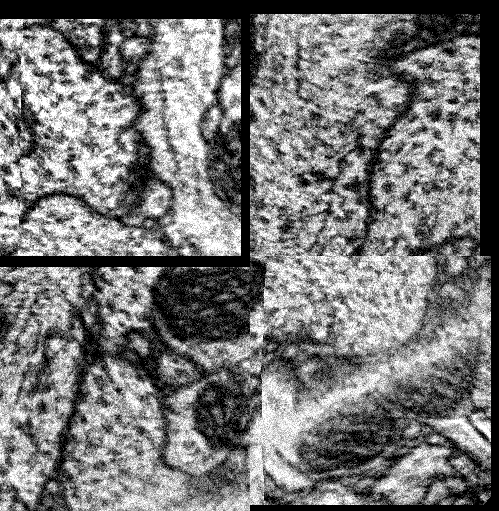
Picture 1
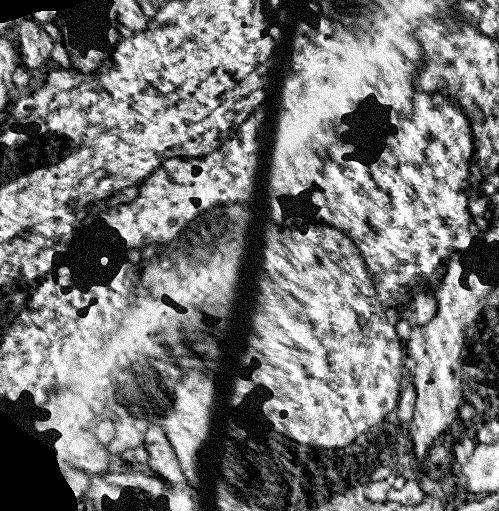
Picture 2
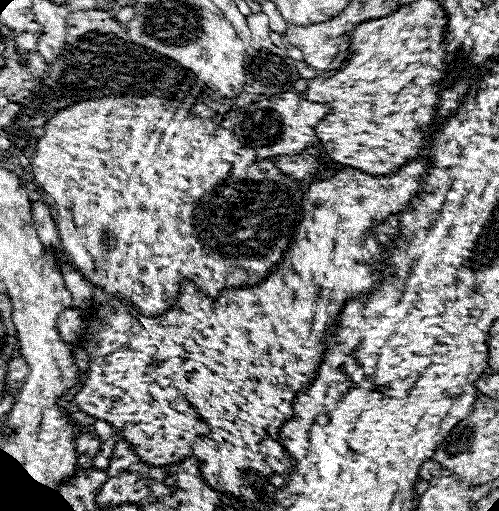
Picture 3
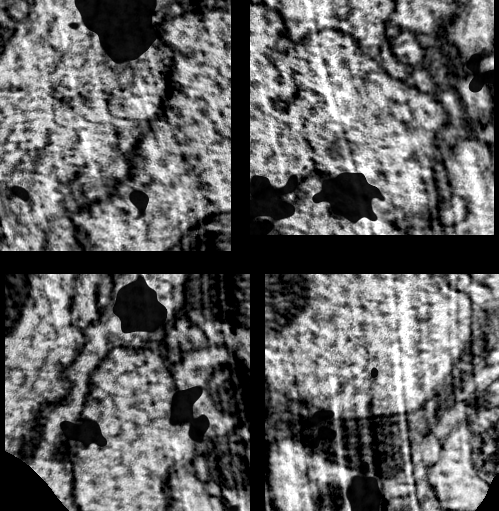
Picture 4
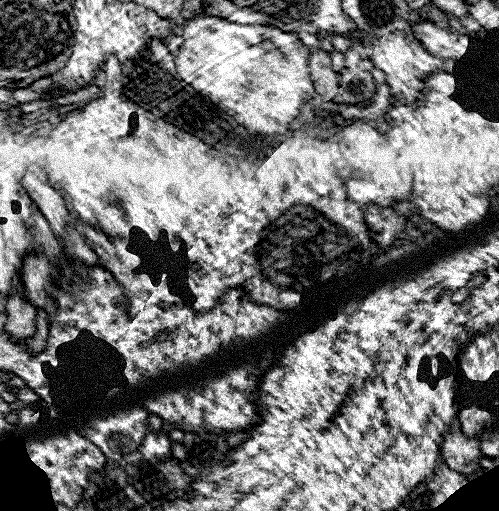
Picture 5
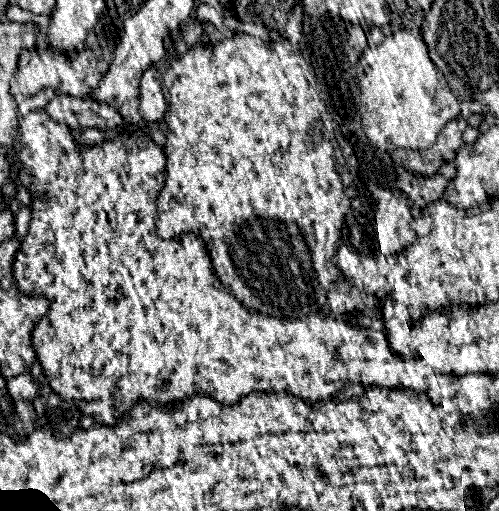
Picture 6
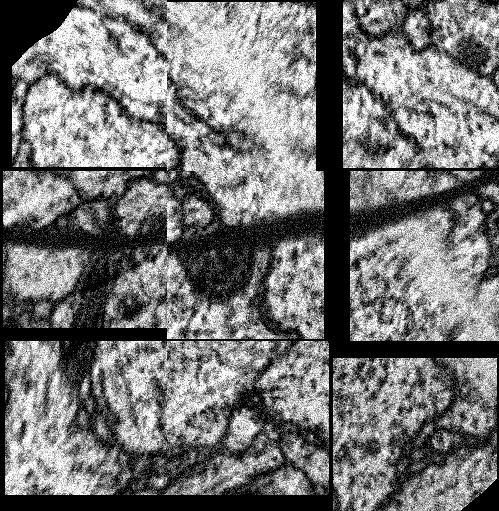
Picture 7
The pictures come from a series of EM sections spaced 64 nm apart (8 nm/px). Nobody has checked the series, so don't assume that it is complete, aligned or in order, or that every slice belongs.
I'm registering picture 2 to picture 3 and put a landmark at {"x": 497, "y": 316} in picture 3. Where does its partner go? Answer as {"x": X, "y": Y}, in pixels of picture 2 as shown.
{"x": 85, "y": 77}

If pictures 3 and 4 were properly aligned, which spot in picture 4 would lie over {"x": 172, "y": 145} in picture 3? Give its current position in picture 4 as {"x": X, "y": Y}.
{"x": 328, "y": 366}

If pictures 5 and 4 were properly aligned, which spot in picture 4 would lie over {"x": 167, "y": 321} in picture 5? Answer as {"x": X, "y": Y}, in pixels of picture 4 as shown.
{"x": 344, "y": 161}

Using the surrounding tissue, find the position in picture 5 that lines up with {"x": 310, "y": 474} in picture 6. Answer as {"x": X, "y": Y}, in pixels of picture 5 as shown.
{"x": 448, "y": 302}

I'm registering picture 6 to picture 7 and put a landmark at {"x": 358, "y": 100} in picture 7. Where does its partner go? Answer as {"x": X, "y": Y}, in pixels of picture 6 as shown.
{"x": 262, "y": 455}

